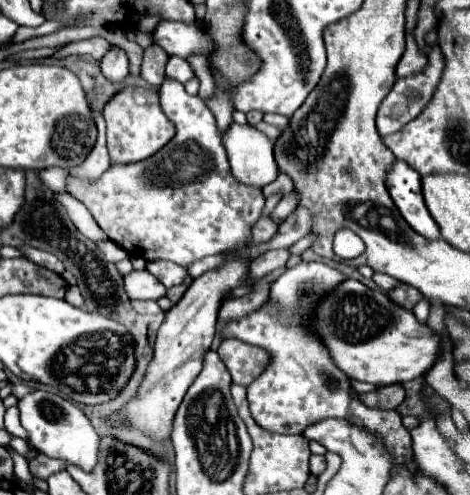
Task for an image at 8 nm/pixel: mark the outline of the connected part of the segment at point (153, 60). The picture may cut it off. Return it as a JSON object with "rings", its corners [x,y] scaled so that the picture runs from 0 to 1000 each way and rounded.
{"rings":[[[328,87],[306,103],[306,119],[298,131],[298,156],[315,168],[336,176],[349,160],[349,135],[353,135],[357,111]]]}

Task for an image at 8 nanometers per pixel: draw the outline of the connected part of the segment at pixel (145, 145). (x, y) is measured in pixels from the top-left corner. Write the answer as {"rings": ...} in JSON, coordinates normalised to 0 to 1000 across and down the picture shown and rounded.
{"rings":[[[268,172],[260,184],[234,196],[234,204],[217,216],[217,228],[226,240],[230,309],[238,329],[302,325],[306,317],[319,317],[336,301],[345,301],[374,269],[374,257],[340,220],[340,188],[332,180]]]}

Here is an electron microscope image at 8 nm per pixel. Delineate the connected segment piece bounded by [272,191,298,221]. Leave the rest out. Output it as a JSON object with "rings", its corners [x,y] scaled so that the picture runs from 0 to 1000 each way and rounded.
{"rings":[[[621,386],[621,390],[613,390],[609,398],[600,398],[600,406],[596,406],[596,410],[587,414],[587,422],[579,426],[579,434],[583,434],[587,442],[604,446],[604,442],[626,426],[630,410],[634,410],[634,390],[630,390],[630,386]]]}

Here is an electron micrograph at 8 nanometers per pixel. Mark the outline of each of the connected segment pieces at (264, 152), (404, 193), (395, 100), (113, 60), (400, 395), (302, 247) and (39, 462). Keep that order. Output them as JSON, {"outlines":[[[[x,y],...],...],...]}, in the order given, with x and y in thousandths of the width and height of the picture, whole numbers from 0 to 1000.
{"outlines":[[[[494,248],[477,269],[477,297],[506,366],[562,378],[591,354],[579,285],[532,248]]],[[[838,321],[821,349],[821,378],[843,410],[851,434],[868,446],[868,455],[911,483],[932,483],[936,463],[928,446],[915,438],[902,402],[898,402],[898,370],[894,354],[851,321]]],[[[928,91],[928,95],[915,99],[911,127],[906,127],[906,135],[894,147],[843,160],[834,184],[817,196],[817,204],[809,208],[809,220],[804,220],[800,257],[804,257],[804,265],[809,265],[813,277],[821,277],[821,273],[830,273],[838,265],[851,265],[864,248],[872,248],[881,236],[889,236],[898,228],[902,212],[911,212],[911,204],[919,200],[919,188],[928,184],[928,172],[936,168],[940,143],[945,143],[945,111],[940,111],[936,95]]],[[[238,95],[221,119],[213,123],[217,131],[217,147],[234,160],[234,164],[260,164],[272,152],[272,115],[260,99]]],[[[821,778],[821,782],[809,782],[791,794],[774,794],[766,798],[770,814],[783,818],[783,822],[804,822],[804,826],[843,826],[855,806],[860,806],[860,786],[855,778]]],[[[666,473],[651,475],[647,481],[643,481],[615,501],[617,513],[632,515],[645,511],[664,497],[668,485],[670,477]]],[[[81,915],[68,931],[64,931],[64,956],[85,964],[85,968],[98,968],[106,964],[111,956],[123,956],[123,952],[136,952],[140,947],[140,935],[128,931],[128,927],[106,927],[98,923],[94,915]]]]}

